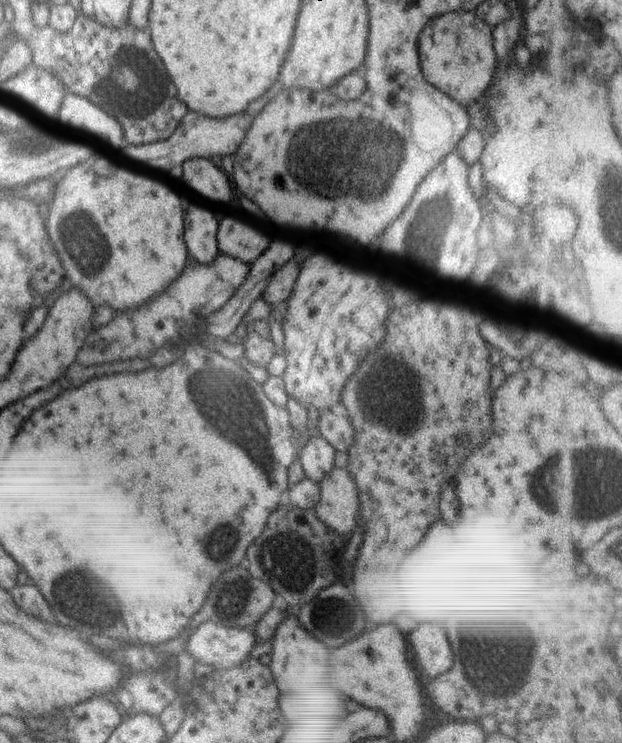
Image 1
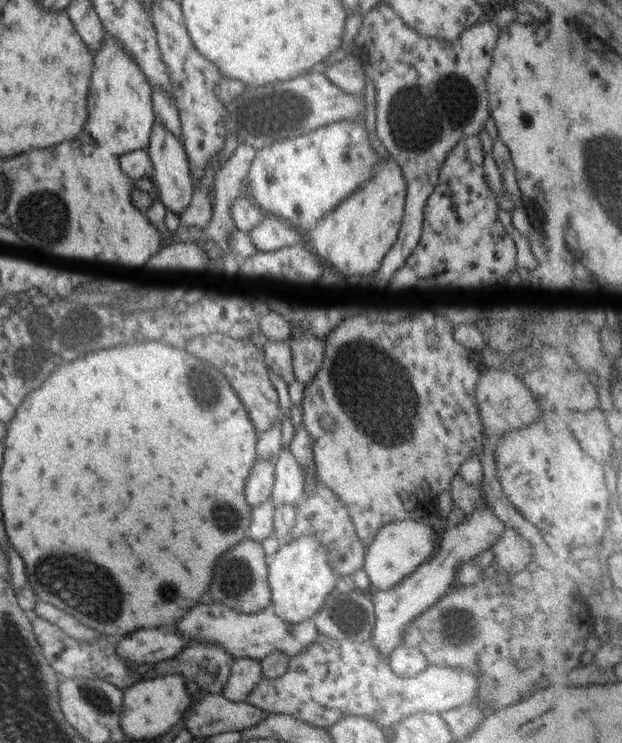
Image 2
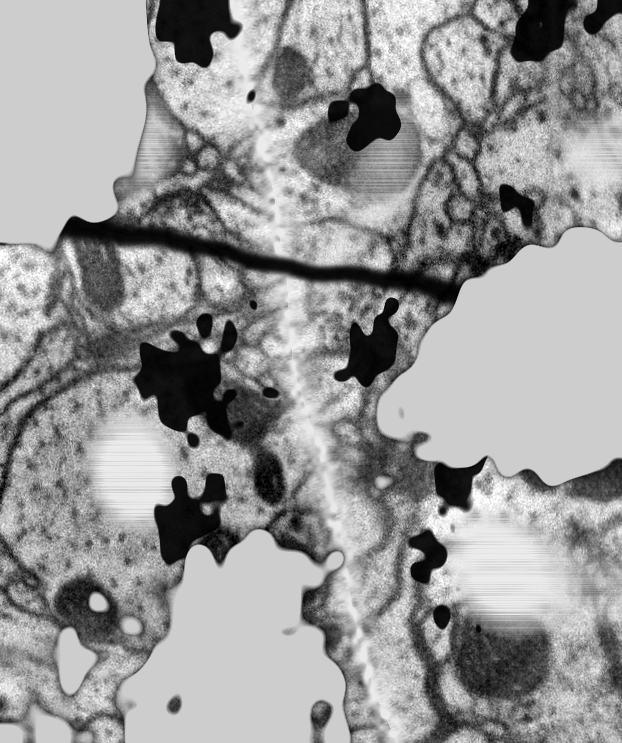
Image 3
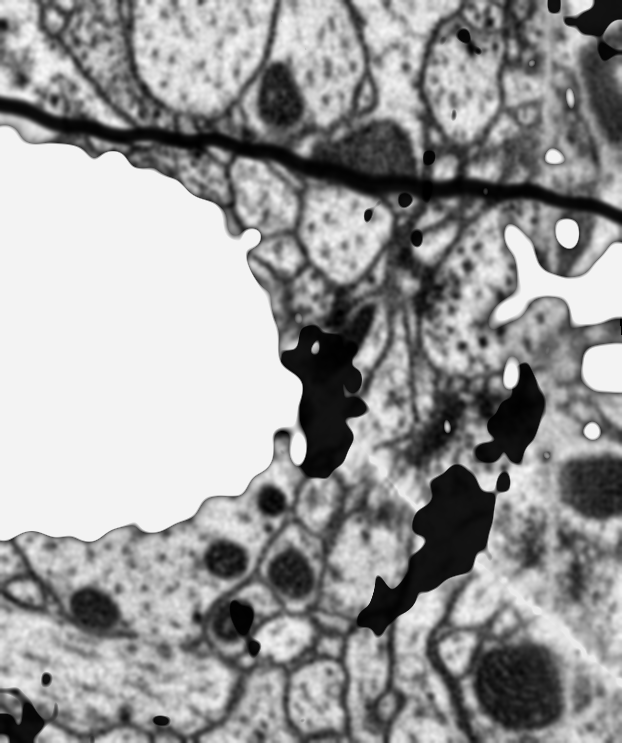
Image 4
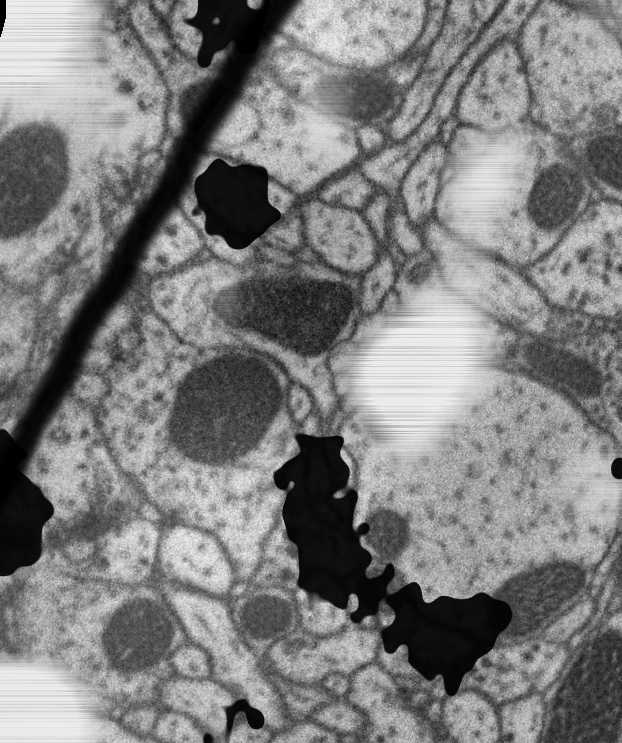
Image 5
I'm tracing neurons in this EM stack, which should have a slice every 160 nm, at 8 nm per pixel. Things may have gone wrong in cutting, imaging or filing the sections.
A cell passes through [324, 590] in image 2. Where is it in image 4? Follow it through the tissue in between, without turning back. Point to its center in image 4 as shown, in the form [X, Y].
[315, 694]

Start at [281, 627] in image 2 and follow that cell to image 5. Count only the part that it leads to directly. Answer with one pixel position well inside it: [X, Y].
[302, 658]

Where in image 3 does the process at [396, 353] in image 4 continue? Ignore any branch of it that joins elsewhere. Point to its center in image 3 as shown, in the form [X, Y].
[331, 311]

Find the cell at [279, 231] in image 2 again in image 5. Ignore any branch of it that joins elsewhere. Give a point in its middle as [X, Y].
[350, 190]

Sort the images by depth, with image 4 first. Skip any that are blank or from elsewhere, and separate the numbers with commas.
4, 3, 1, 5, 2

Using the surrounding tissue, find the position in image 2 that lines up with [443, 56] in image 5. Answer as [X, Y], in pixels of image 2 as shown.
[161, 80]

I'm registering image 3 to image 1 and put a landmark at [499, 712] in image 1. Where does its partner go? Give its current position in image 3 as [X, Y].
[494, 702]

